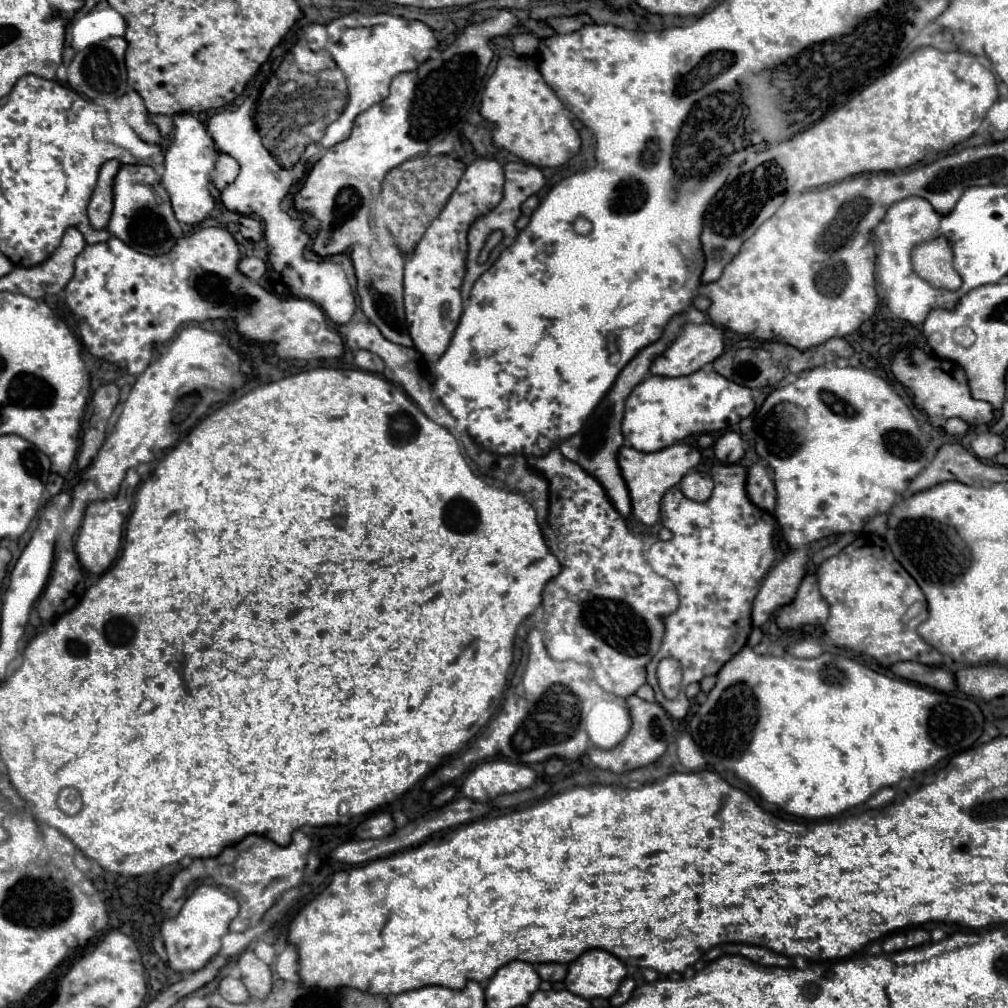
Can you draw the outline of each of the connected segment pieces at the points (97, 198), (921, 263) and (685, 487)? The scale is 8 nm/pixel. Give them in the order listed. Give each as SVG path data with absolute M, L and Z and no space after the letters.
M105 161L101 165L99 179L97 179L97 185L93 189L93 195L87 207L87 215L89 215L93 229L105 229L109 223L111 209L113 209L111 187L113 187L113 177L119 171L119 167L121 167L119 161Z
M945 237L915 245L911 251L911 263L915 273L933 287L949 291L957 291L961 287L961 277L953 267L951 243Z
M699 471L687 473L681 479L681 491L687 499L707 501L711 497L711 491L713 491L713 479L707 473L699 473Z

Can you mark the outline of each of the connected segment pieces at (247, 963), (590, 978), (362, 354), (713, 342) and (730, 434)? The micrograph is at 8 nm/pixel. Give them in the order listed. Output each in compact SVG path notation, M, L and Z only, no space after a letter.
M247 949L239 955L237 967L241 971L241 981L245 983L251 997L263 999L271 991L271 985L273 985L271 969L267 963L257 959L251 949Z
M603 949L585 951L575 963L569 965L569 973L565 977L565 985L571 993L593 999L617 993L621 981L627 977L625 963Z
M359 349L355 353L355 365L363 371L371 371L371 373L381 373L383 371L383 361L379 355L371 353L371 351L365 351L365 349Z
M687 323L677 341L661 353L653 365L653 375L681 377L691 375L723 353L723 333L711 323Z
M727 431L725 435L721 435L715 443L715 457L721 463L739 463L743 457L743 441L741 435L735 431Z

